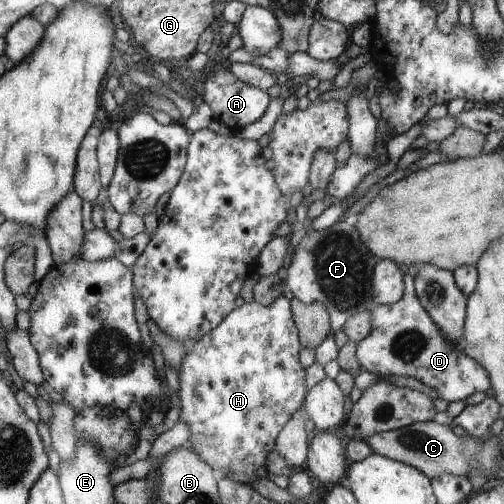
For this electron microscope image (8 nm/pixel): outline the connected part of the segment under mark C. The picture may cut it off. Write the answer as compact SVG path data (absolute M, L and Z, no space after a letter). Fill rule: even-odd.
M434 421L415 422L401 429L374 433L369 437L362 437L360 441L368 444L372 453L417 467L430 480L442 473L452 473L469 478L469 470L482 468L488 481L495 478L493 470L500 460L497 436L482 443L474 437L458 437L448 425L439 425Z

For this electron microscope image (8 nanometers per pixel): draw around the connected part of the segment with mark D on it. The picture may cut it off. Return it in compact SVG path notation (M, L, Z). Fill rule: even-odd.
M410 273L406 274L405 281L406 281L405 296L402 297L400 301L395 302L394 304L391 305L374 306L370 311L371 323L372 323L371 333L366 338L364 338L364 340L361 340L359 343L357 343L357 357L363 370L366 370L368 372L373 372L374 374L385 378L394 374L396 374L396 376L412 376L412 378L420 380L422 384L426 384L426 386L429 386L433 390L437 391L438 396L440 398L447 400L451 405L455 407L457 407L460 403L462 403L463 400L465 400L468 396L474 394L474 392L480 391L491 394L492 382L490 380L490 374L488 374L487 370L479 362L476 362L473 358L470 358L468 354L466 354L463 345L456 344L453 342L453 340L450 340L450 338L448 338L448 336L444 334L444 331L441 330L441 328L437 325L437 323L434 322L434 319L430 316L429 311L427 311L422 306L422 304L420 304L421 299L418 296L417 291L415 290L415 278L413 278L410 275Z

